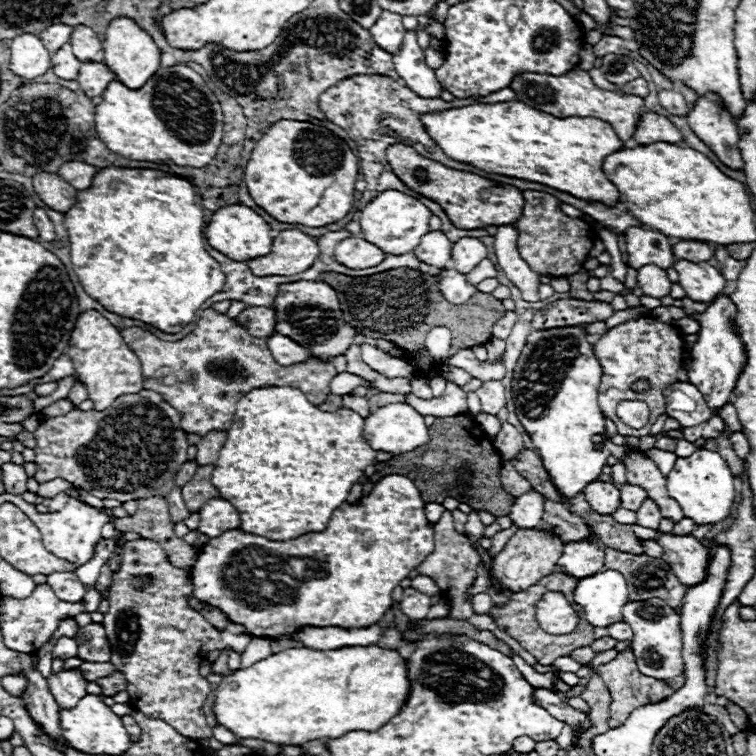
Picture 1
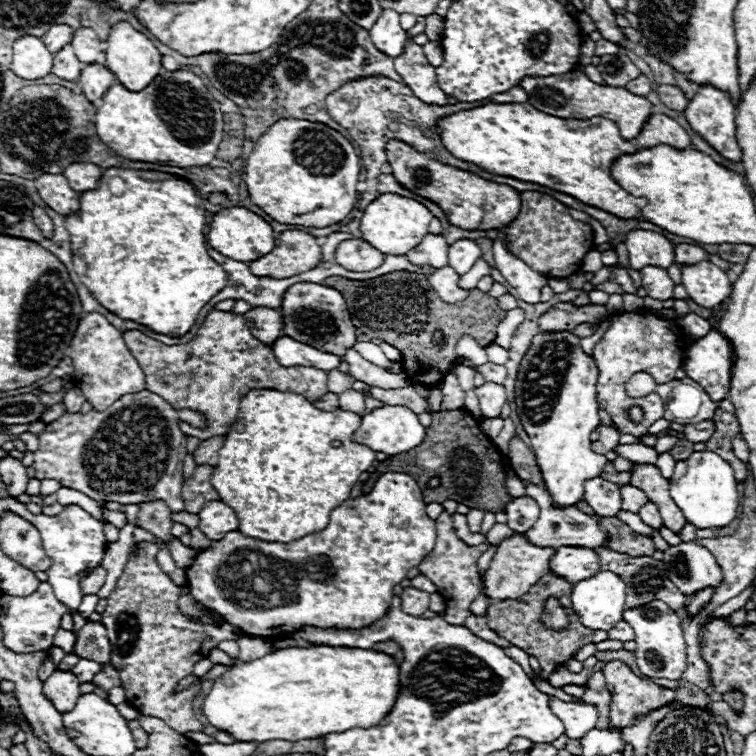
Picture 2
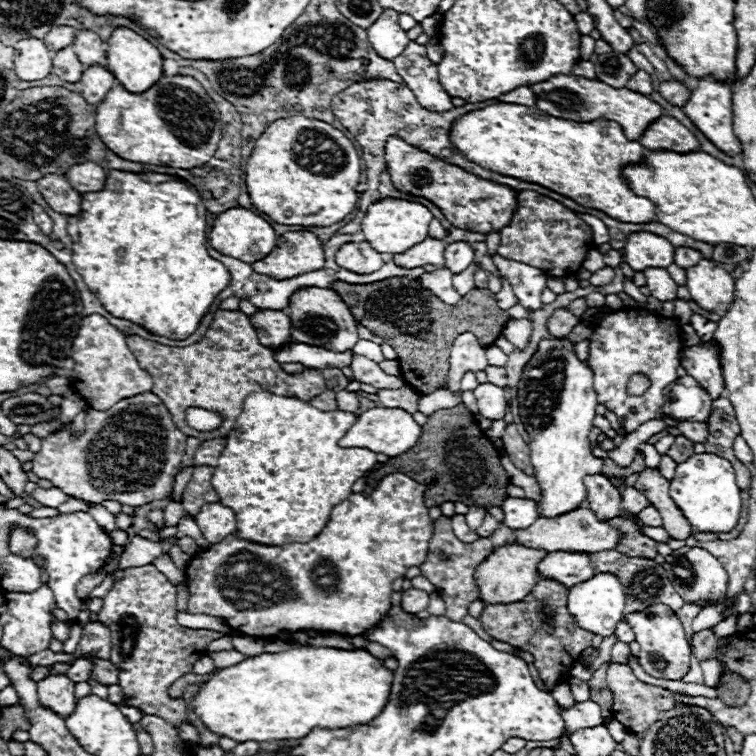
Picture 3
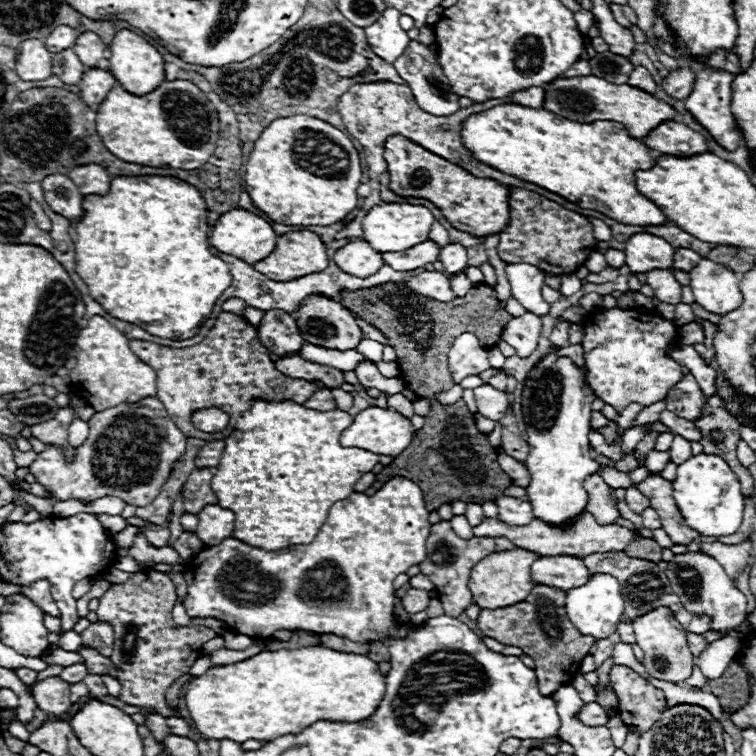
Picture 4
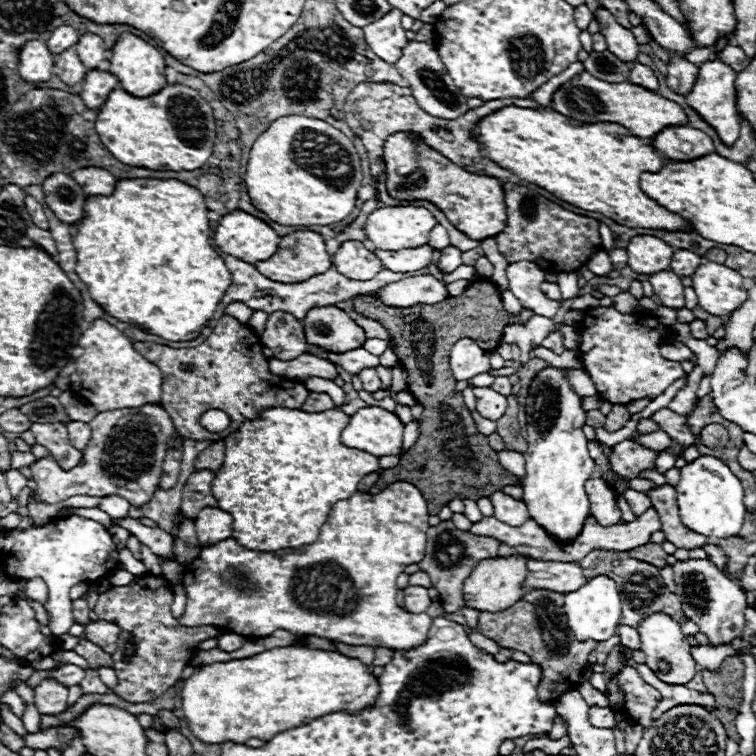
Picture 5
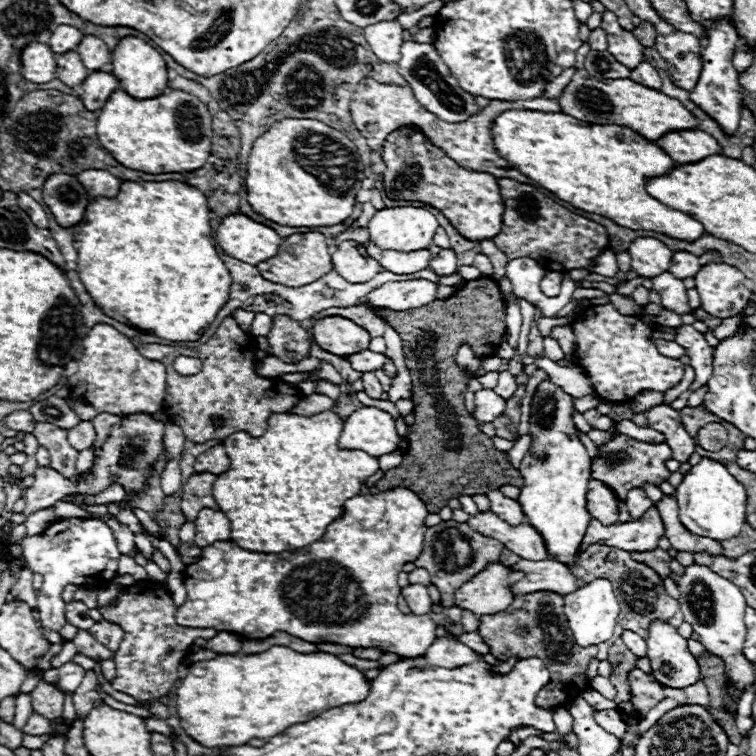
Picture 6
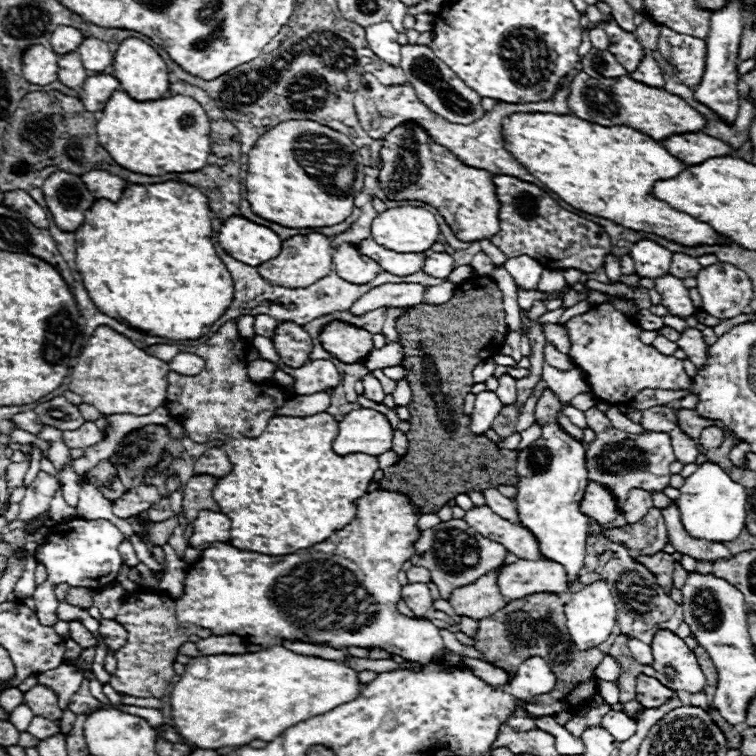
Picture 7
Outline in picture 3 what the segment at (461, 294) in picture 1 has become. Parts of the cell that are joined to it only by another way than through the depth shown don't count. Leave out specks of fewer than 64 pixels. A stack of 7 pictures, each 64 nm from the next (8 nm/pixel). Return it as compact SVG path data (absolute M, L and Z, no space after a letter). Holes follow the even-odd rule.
M448 268L424 272L420 276L420 284L422 284L422 288L430 290L434 296L438 296L446 304L456 304L462 298L452 286L452 272Z

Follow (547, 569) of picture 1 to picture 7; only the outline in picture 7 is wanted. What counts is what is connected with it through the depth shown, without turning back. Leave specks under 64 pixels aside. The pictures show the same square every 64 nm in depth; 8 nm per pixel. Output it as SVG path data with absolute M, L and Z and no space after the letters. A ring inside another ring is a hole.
M494 570L494 572L478 578L478 582L474 582L474 584L456 588L448 598L454 612L458 616L482 620L482 618L492 616L500 608L504 608L508 602L504 600L504 596L500 594L500 590L496 586L498 572L500 570Z

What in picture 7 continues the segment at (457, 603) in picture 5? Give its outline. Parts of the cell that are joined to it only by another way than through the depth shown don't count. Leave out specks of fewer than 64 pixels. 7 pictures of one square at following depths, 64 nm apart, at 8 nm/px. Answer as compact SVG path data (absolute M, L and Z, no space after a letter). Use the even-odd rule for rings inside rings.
M452 518L448 522L440 522L430 530L420 532L418 542L414 542L414 558L410 558L410 562L416 566L426 566L426 570L430 570L432 574L432 582L440 588L440 596L448 600L454 588L476 582L478 576L502 568L506 564L506 554L508 552L502 544L484 538L464 520Z

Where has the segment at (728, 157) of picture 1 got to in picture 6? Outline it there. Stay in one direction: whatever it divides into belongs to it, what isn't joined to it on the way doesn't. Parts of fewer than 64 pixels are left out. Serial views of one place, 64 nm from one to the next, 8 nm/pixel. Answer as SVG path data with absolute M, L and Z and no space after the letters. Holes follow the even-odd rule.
M726 18L714 20L708 30L706 48L702 52L702 74L700 74L698 84L690 92L690 100L696 102L708 116L712 116L724 128L726 134L734 134L734 130L738 128L740 110L742 110L738 72L732 64L732 58L734 58L734 52L738 50L738 46L740 46L740 38L738 38L738 30L736 30L734 22L730 22Z

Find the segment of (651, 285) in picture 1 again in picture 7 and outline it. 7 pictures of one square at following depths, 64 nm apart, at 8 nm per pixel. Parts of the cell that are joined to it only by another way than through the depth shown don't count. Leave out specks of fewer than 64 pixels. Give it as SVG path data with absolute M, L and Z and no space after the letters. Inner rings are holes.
M666 274L662 278L656 278L654 280L654 290L660 292L662 306L666 306L672 316L690 318L698 312L694 308L692 300L690 300L690 296L688 296L688 288L682 284L680 278L672 278L670 274Z

